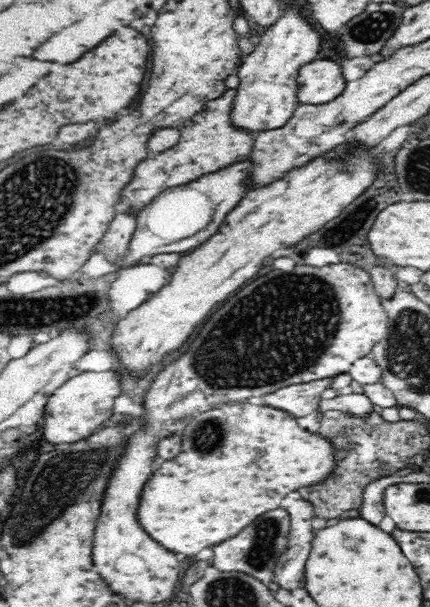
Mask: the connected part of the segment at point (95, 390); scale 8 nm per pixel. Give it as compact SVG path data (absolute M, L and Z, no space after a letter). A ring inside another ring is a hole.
M118 370L79 371L51 394L44 409L44 439L54 444L80 441L92 435L92 429L112 417L114 400L122 393Z

